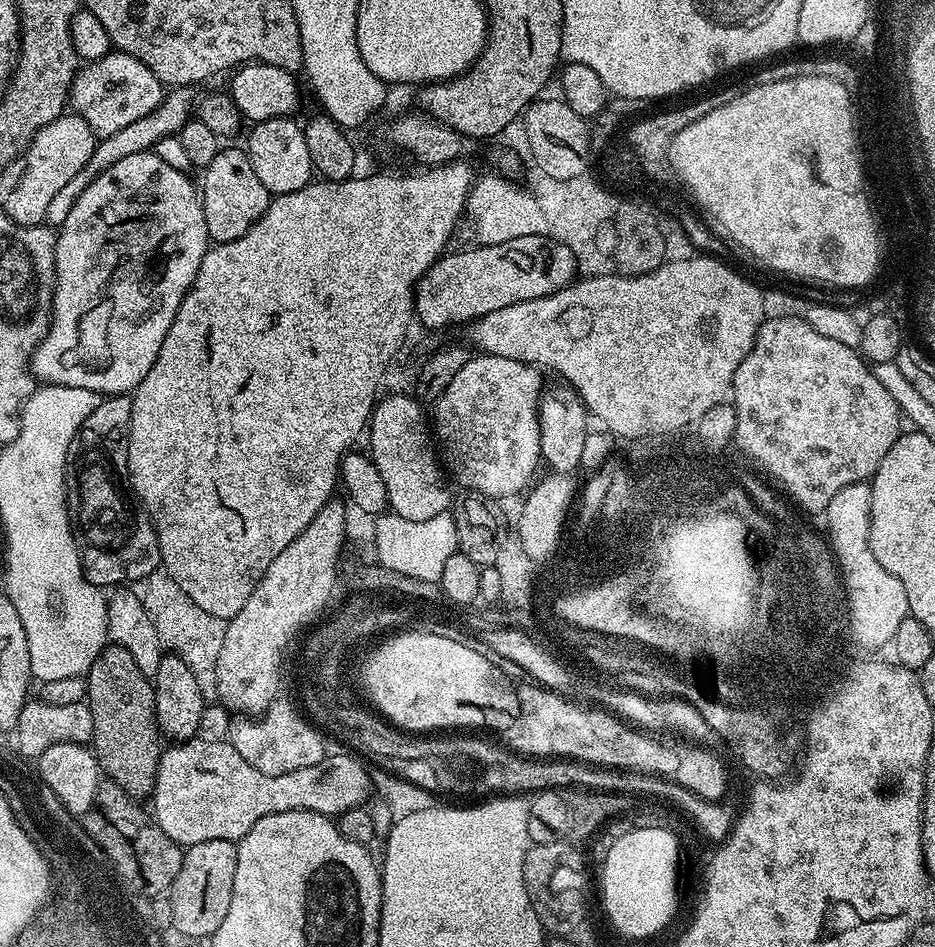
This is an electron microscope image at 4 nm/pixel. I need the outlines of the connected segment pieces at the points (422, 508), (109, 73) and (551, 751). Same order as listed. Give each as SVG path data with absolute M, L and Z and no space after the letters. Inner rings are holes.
M412 394L388 396L385 400L383 397L372 409L372 419L366 429L366 440L368 436L368 444L372 447L370 449L372 461L374 466L378 466L378 474L382 474L382 482L386 482L389 509L402 518L410 518L410 522L426 522L426 518L434 518L434 514L448 512L450 508L449 481L438 459L438 448L430 431L429 417L428 420L424 417L424 408L425 405Z
M110 51L102 58L85 63L72 80L70 108L82 117L95 132L103 138L130 126L138 118L146 118L166 95L165 85L138 58L125 52Z
M524 682L518 691L520 718L515 747L529 757L567 758L573 762L620 770L625 767L624 756L633 756L642 767L657 772L660 778L666 778L676 768L676 756L658 744L649 743L647 731L605 712L599 706L585 706L535 682Z

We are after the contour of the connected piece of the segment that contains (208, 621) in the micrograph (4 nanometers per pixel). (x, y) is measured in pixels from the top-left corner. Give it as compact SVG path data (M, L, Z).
M157 570L138 581L138 597L145 614L150 616L161 645L171 655L182 658L186 666L197 674L211 673L216 667L218 650L222 650L222 638L226 638L226 622L206 614L202 606L194 606L190 598L169 578L167 572Z

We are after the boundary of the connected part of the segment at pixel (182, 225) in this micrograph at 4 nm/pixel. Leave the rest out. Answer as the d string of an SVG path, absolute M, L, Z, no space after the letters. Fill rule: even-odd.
M155 151L130 154L130 158L121 158L114 166L107 168L102 174L78 194L78 202L66 214L64 223L56 232L56 286L52 290L52 320L48 323L48 333L44 341L32 353L30 371L37 381L58 386L76 386L82 390L94 390L101 397L123 396L136 391L136 387L150 374L150 366L154 366L154 358L158 358L158 350L162 350L162 342L166 342L166 330L170 330L170 322L174 322L174 314L178 314L178 306L182 306L182 298L190 290L194 278L198 274L198 266L202 266L202 258L208 252L210 241L204 217L204 202L201 193L192 185L187 173L166 166Z

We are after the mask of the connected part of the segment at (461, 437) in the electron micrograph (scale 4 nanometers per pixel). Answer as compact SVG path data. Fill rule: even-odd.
M476 354L454 375L446 390L434 401L434 436L451 479L456 479L461 489L487 498L501 498L516 496L521 491L520 496L529 487L533 481L532 474L542 464L538 414L546 381L540 376L543 376L541 369L533 365L510 358Z

